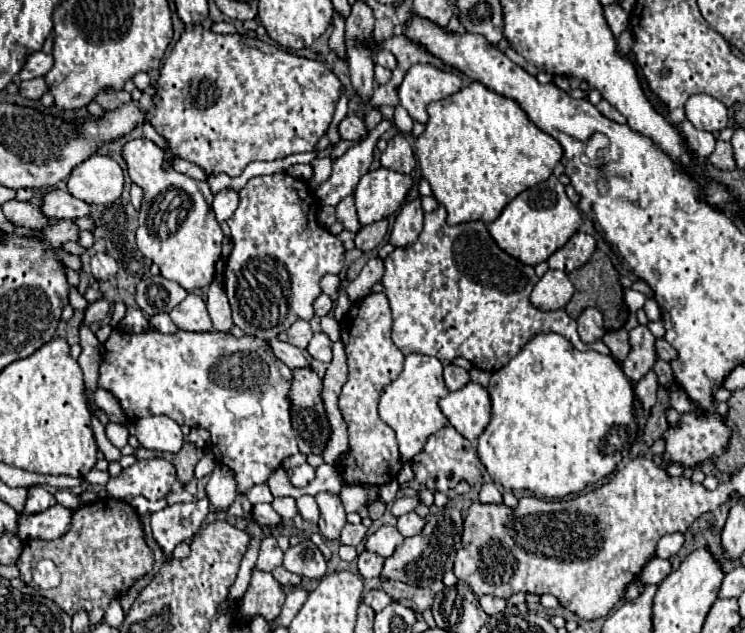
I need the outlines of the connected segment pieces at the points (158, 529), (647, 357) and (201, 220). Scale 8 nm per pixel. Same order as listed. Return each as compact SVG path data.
M202 498L202 500L192 500L188 504L166 506L164 510L154 512L150 524L158 546L170 556L180 542L190 540L198 532L208 510L210 510L210 500Z
M636 326L630 332L630 354L622 364L630 382L636 382L650 372L656 360L656 336L648 330L648 326Z
M144 138L128 142L122 150L122 156L128 164L132 182L144 190L140 226L136 230L138 250L160 266L164 278L178 282L188 292L210 284L224 234L212 212L214 194L208 182L176 172L172 164L166 168L166 152Z

